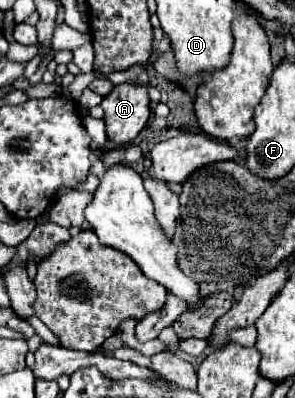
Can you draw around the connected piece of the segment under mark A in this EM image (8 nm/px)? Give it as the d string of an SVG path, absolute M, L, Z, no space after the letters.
M124 82L114 86L100 106L104 108L106 136L114 144L132 142L150 118L150 98L142 84Z

